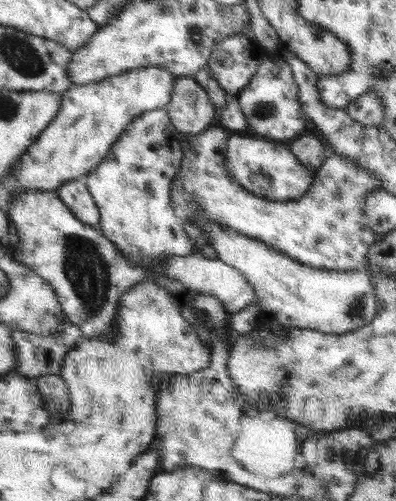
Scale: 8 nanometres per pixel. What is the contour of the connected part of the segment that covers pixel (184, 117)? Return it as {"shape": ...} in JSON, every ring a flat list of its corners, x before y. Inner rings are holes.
{"shape":[[177,75,175,82,173,82,171,100,169,100,165,108,175,129,191,135,201,133,211,127,216,110,208,97,208,93,197,83,197,80,194,80,189,75]]}

